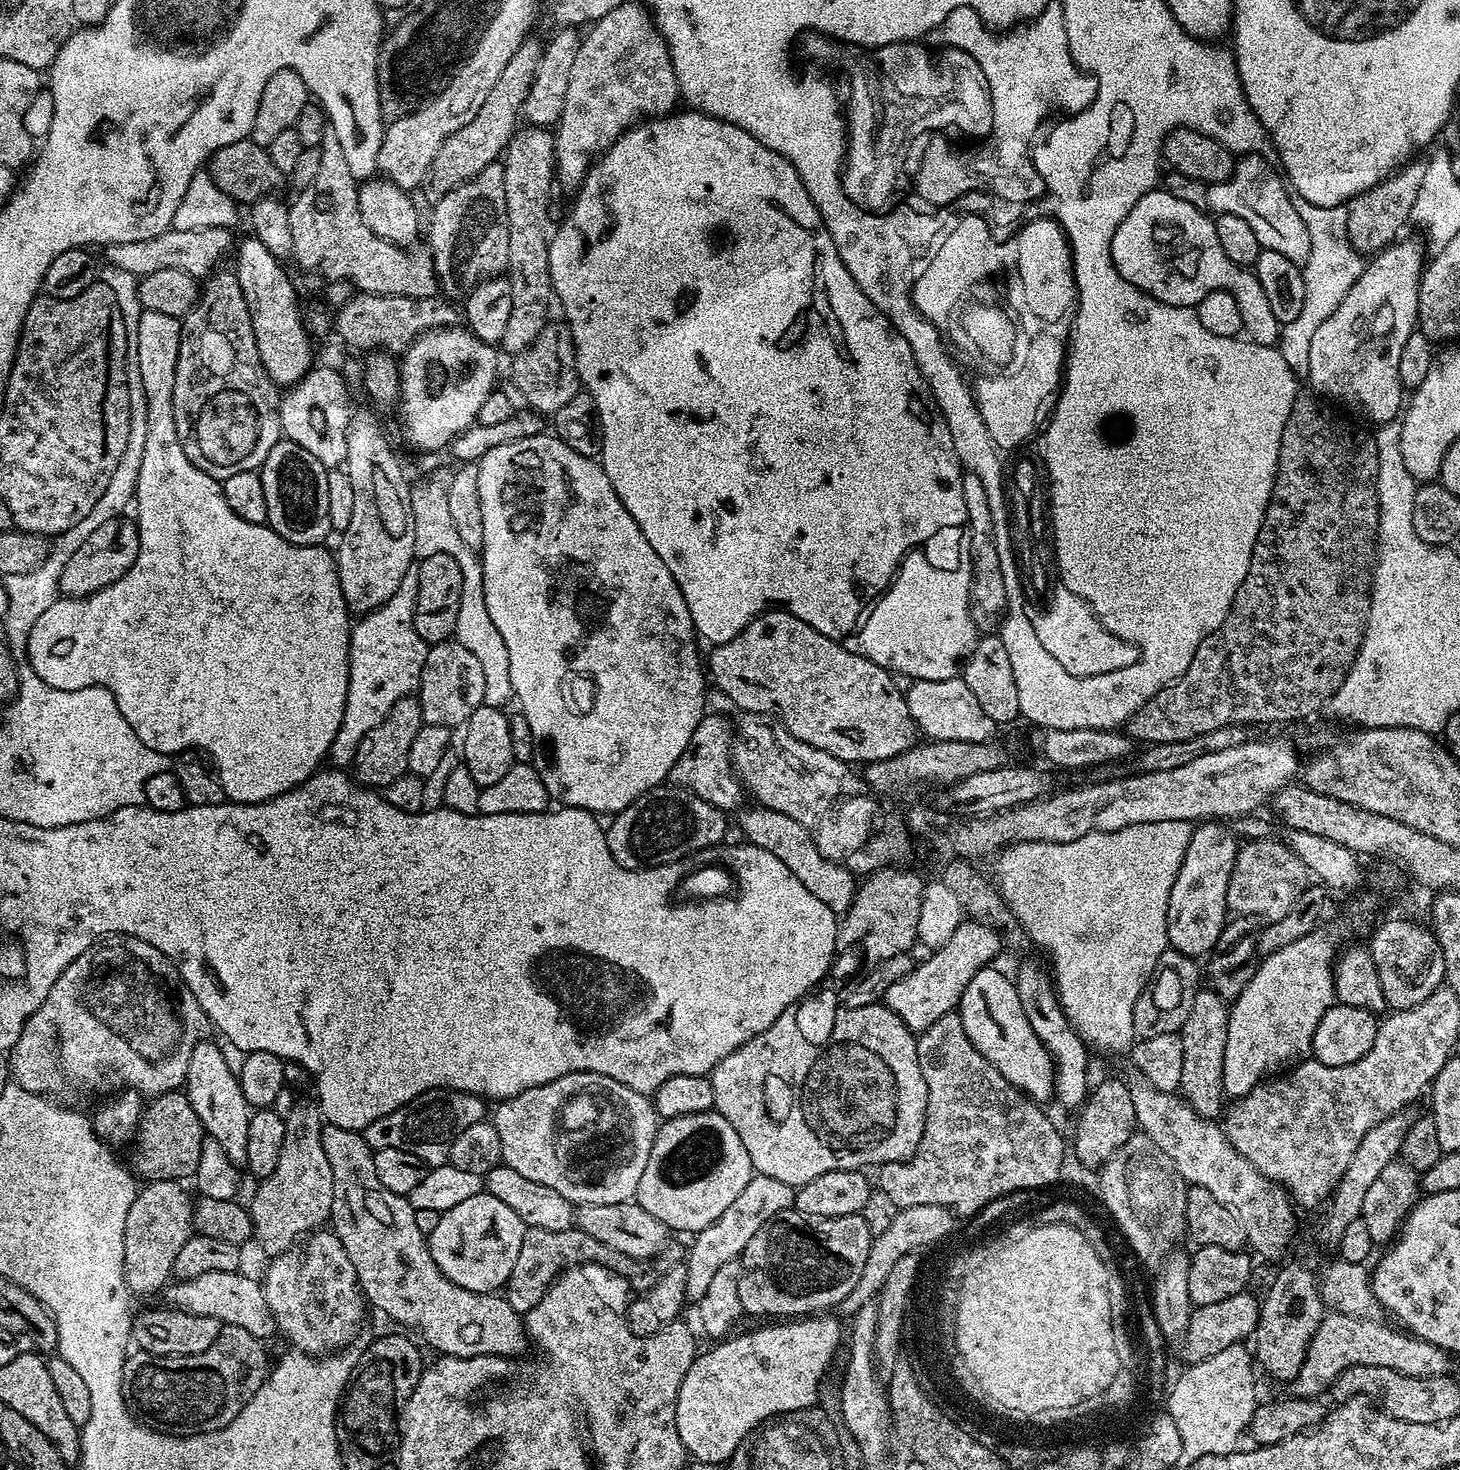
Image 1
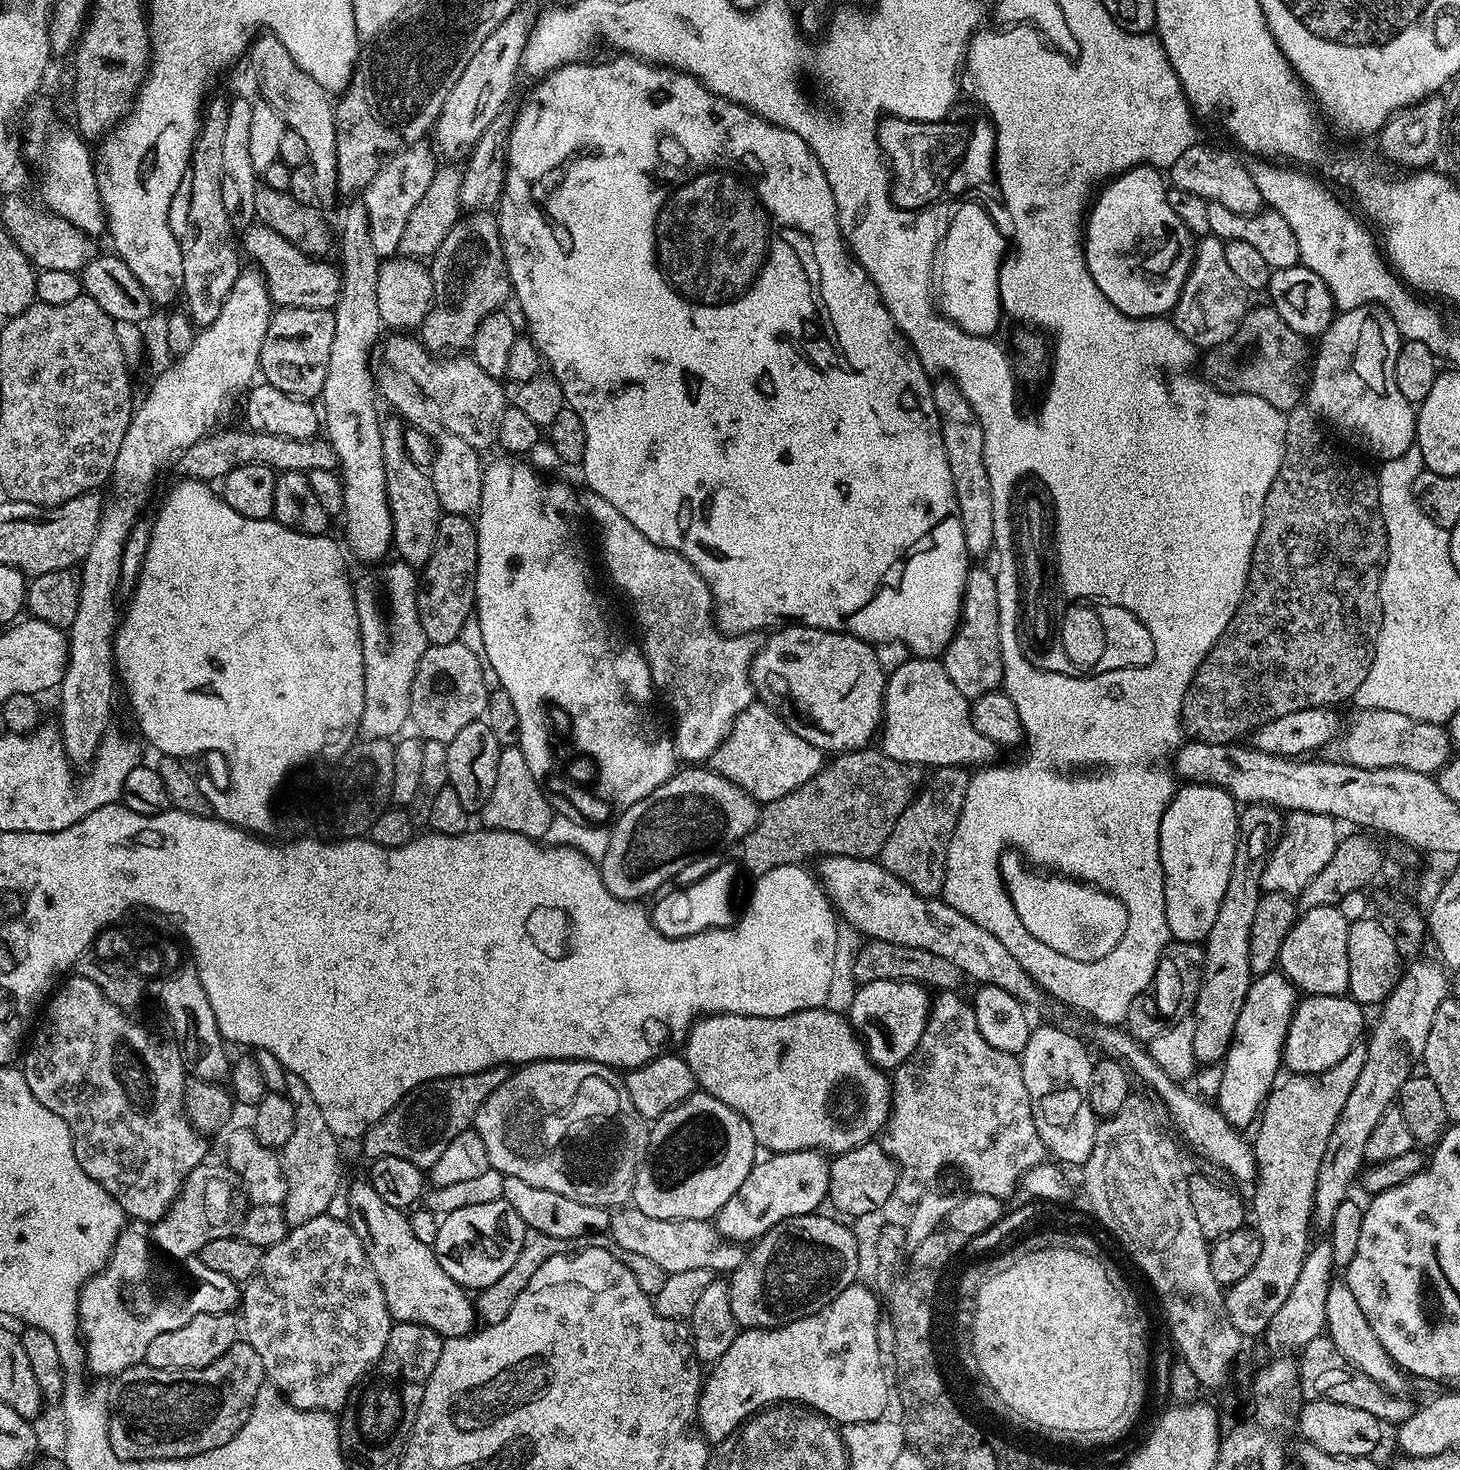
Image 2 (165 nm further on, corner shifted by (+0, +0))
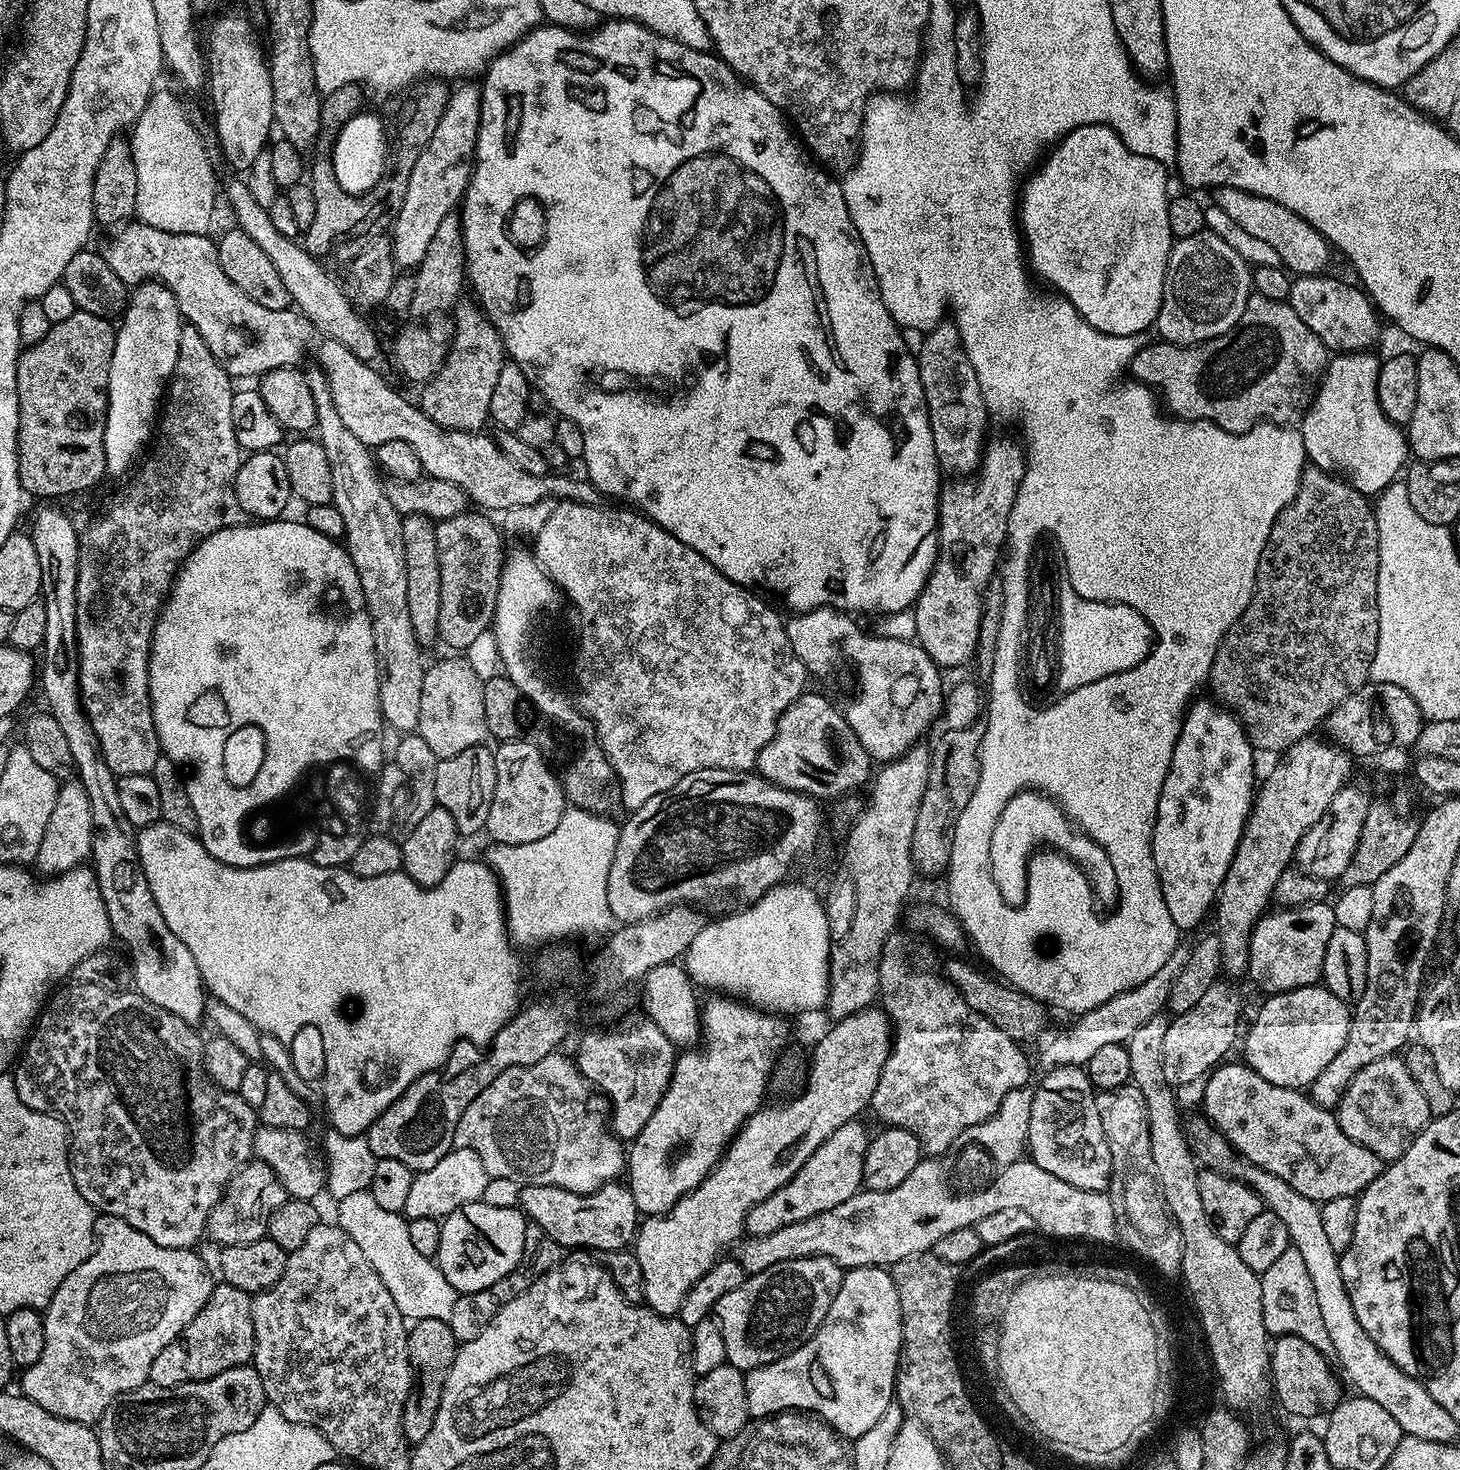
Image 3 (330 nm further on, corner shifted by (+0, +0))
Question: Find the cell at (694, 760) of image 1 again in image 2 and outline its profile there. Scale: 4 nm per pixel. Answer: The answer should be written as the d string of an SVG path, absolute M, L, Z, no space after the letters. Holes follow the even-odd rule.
M753 702L737 718L728 739L710 757L712 771L745 788L761 805L796 790L822 771L826 763L825 753L806 742L806 738L798 738L792 724L784 721L780 714L775 708Z

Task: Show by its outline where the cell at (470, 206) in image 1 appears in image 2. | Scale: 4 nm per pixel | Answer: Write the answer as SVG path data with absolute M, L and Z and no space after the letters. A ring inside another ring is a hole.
M472 210L461 215L456 225L442 238L442 246L430 257L432 274L432 308L418 329L419 339L433 354L444 354L449 350L464 350L469 347L482 322L490 313L503 309L510 300L512 283L508 281L508 267L504 261L504 244L500 241L500 223L488 210Z

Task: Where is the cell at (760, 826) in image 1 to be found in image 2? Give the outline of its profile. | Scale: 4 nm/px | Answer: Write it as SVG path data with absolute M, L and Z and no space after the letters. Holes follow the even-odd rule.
M826 856L819 861L819 879L839 919L857 928L868 940L916 946L922 936L936 936L936 928L950 928L950 905L943 899L920 896L905 880L890 874L875 859Z

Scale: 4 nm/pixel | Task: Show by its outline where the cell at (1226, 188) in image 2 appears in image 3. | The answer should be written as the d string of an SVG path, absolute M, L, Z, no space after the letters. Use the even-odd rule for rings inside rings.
M1217 188L1214 196L1215 207L1221 208L1231 220L1238 222L1242 230L1247 230L1254 234L1254 238L1262 238L1262 242L1267 242L1289 273L1296 276L1318 276L1327 269L1324 267L1328 264L1328 252L1330 253L1328 241L1322 234L1318 234L1318 230L1314 230L1314 226L1310 226L1310 222L1298 218L1298 214L1286 210L1286 206L1278 206L1278 202L1270 202L1270 198L1233 188Z

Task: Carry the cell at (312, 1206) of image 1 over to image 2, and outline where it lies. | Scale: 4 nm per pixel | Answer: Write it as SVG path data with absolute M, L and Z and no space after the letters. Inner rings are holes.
M288 1074L285 1093L294 1106L294 1134L290 1134L290 1142L286 1142L282 1149L288 1187L282 1207L288 1224L295 1226L315 1216L325 1215L331 1209L328 1207L340 1188L341 1145L330 1126L326 1126L326 1118L322 1118L322 1110L318 1110L318 1102L314 1102L314 1094L310 1094L310 1086L306 1086L302 1078Z

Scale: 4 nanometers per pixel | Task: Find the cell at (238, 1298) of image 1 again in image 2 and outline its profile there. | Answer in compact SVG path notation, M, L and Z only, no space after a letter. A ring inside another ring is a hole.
M125 1230L114 1242L114 1250L103 1272L80 1288L78 1314L84 1341L84 1362L89 1373L115 1378L122 1368L141 1363L146 1346L166 1330L186 1326L198 1314L232 1312L241 1303L237 1281L210 1270L199 1258L159 1264L152 1257L153 1245L140 1232Z

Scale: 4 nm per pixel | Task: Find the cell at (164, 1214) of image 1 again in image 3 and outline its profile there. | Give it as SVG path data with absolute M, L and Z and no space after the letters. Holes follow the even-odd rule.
M253 1159L234 1173L220 1200L210 1210L207 1239L212 1239L216 1246L245 1244L265 1239L268 1235L267 1224L270 1222L270 1216L274 1210L282 1206L285 1199L284 1187L278 1182L274 1170L270 1170L266 1162Z

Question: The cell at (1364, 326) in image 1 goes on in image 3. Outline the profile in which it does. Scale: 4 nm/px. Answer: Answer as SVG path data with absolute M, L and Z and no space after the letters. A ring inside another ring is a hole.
M1365 350L1362 352L1346 352L1333 355L1331 359L1329 359L1328 367L1324 369L1324 378L1320 381L1320 389L1316 392L1316 397L1312 399L1312 405L1308 407L1307 414L1305 414L1303 420L1301 420L1298 425L1298 431L1304 443L1305 457L1307 457L1315 467L1321 468L1324 472L1335 474L1339 479L1345 480L1350 486L1354 486L1354 490L1358 490L1363 496L1369 498L1379 496L1386 486L1390 486L1392 481L1397 479L1397 477L1405 471L1406 465L1410 460L1410 449L1405 429L1393 420L1388 420L1382 410L1382 406L1378 406L1378 370L1380 369L1381 357L1379 355L1371 356L1372 354L1371 351Z

